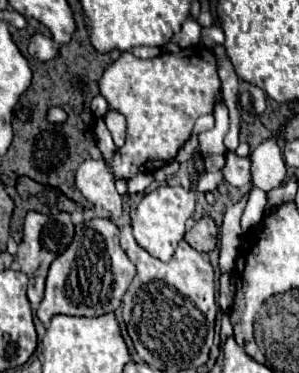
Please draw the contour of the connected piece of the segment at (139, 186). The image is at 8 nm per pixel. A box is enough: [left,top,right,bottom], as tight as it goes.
[127,173,153,193]

